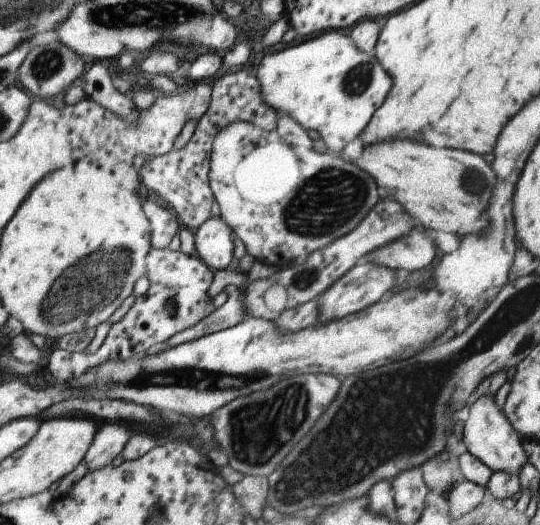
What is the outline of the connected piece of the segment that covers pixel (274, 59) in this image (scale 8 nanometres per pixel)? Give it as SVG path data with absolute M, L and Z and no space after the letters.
M329 30L329 33L314 39L305 39L302 43L288 44L282 51L266 55L256 69L256 76L261 82L265 104L278 114L290 115L306 130L317 131L322 139L321 148L329 148L335 153L341 153L347 143L351 143L365 131L375 111L385 103L393 87L393 79L379 65L379 61L372 54L360 50L350 34L345 35L336 30Z

